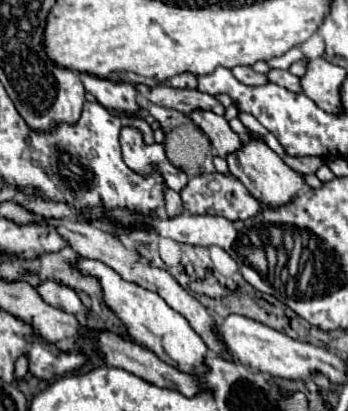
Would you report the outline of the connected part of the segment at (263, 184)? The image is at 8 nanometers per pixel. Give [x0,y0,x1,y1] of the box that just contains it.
[225,136,305,208]

